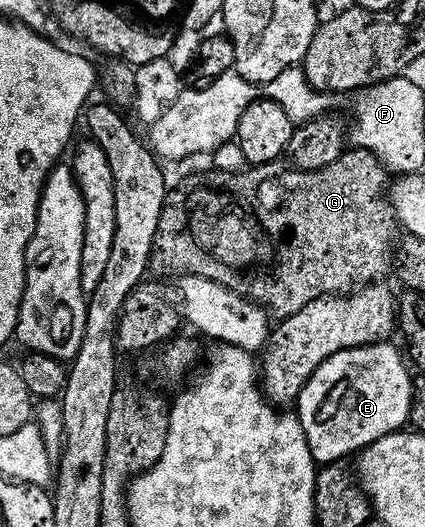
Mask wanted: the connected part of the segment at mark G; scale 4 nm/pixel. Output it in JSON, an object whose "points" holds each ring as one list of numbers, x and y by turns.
{"points":[[358,149,344,150,343,156,320,171,298,171,293,166,284,165,282,162,257,163,248,166,248,171,203,171,200,175,191,175,184,183,179,183,167,192,167,200,163,203,161,217,157,221,157,233,151,242,151,263,159,266,163,271,179,271,183,275,196,275,205,277,209,281,217,281,225,285,230,291,244,295,262,305,272,314,280,318,287,318,304,308,309,301,316,300,322,295,336,293,350,293,360,287,367,286,384,278,383,274,393,267,393,252,397,247,397,220,395,211,388,199,389,171,379,159,371,152]]}

